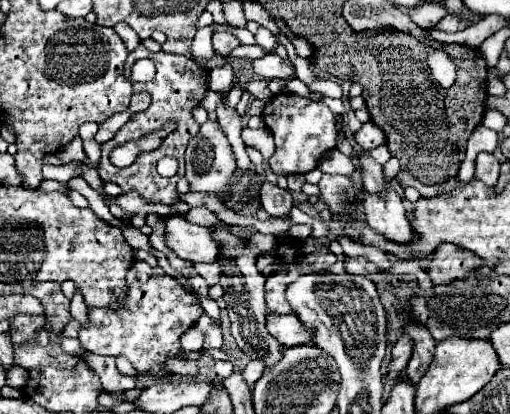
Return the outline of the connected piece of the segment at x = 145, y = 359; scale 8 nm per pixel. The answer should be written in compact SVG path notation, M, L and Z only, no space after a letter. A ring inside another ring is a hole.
M155 275L147 283L131 283L127 287L125 305L119 309L89 307L89 329L81 327L79 341L95 355L127 357L139 375L165 377L171 373L165 369L169 359L185 359L179 339L199 321L201 315L203 309L195 303L195 297L187 293L173 277Z

